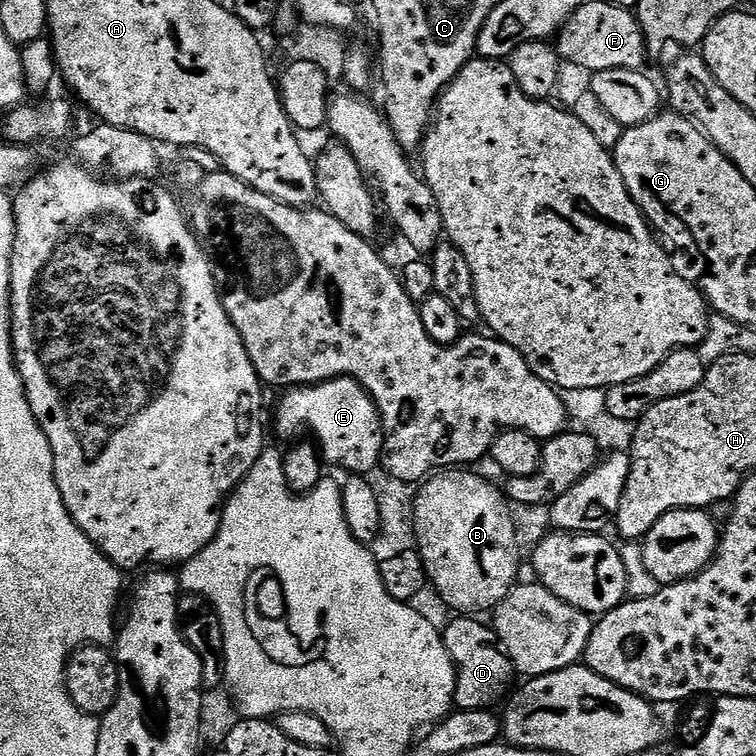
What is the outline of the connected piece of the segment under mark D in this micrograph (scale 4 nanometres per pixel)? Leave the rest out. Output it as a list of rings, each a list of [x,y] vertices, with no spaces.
[[[460,614],[453,617],[442,630],[444,645],[457,666],[453,703],[459,711],[489,709],[492,703],[511,691],[512,680],[516,678],[515,665],[507,653],[490,645],[495,643],[495,631],[478,620],[481,619]]]

